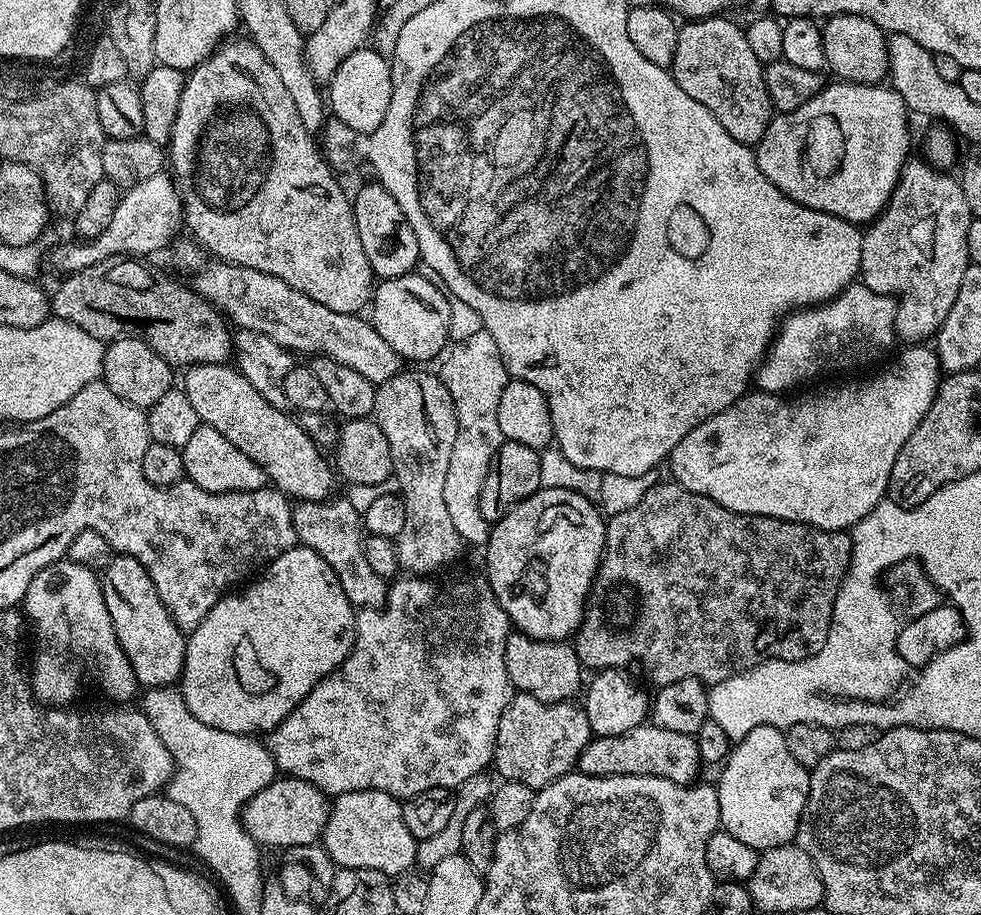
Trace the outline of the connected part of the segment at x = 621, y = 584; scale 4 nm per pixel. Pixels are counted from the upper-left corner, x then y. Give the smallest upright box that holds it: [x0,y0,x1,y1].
[574,483,852,686]

